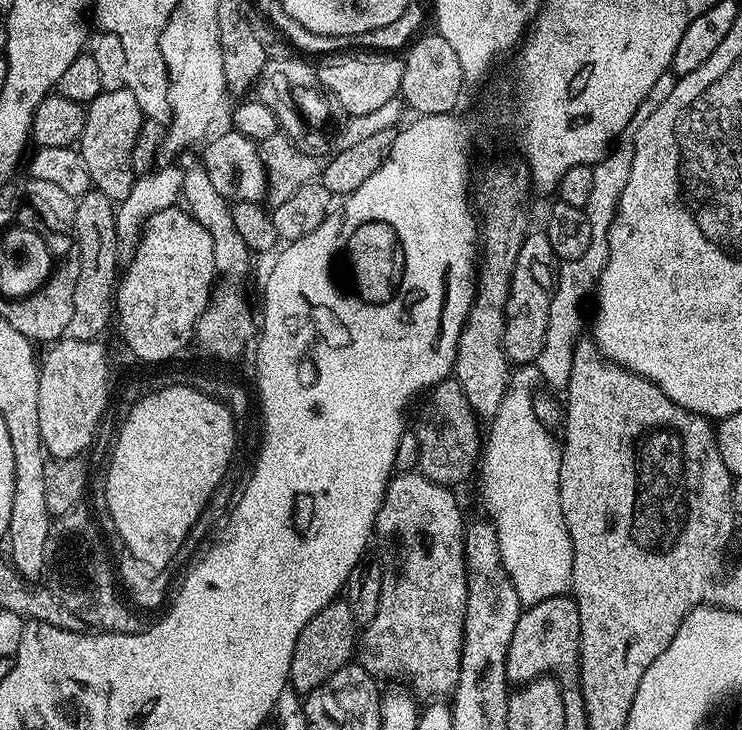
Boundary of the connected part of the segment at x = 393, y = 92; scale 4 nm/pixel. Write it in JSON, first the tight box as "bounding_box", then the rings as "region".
{"bounding_box":[314,50,404,116],"region":[[[349,50],[325,55],[321,60],[324,61],[314,68],[316,79],[338,108],[340,103],[341,110],[348,116],[371,114],[390,102],[390,98],[400,96],[404,61],[399,55],[379,50]]]}

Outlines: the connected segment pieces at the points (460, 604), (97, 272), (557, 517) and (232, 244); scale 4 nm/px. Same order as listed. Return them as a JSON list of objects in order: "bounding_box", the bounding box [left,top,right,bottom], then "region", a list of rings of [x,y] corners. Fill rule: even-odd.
[{"bounding_box":[358,470,468,698],"region":[[[417,470],[415,472],[401,472],[399,474],[393,475],[392,479],[388,481],[388,488],[384,491],[384,501],[380,503],[380,509],[376,515],[376,526],[374,529],[374,540],[375,543],[380,543],[384,547],[384,553],[378,556],[378,563],[380,565],[380,585],[382,586],[382,594],[380,595],[380,601],[378,602],[378,614],[374,614],[374,622],[363,625],[362,631],[358,636],[358,663],[367,670],[372,676],[377,678],[383,678],[383,676],[397,676],[397,681],[406,682],[407,687],[411,689],[413,693],[421,694],[420,692],[425,692],[428,698],[440,698],[440,696],[445,692],[445,694],[451,693],[456,687],[458,682],[458,674],[460,673],[460,663],[462,662],[462,654],[464,653],[464,619],[466,618],[466,598],[468,597],[468,567],[464,561],[464,529],[466,527],[466,519],[460,513],[460,504],[456,501],[456,496],[451,487],[436,484],[430,478],[426,478],[424,473]]]},{"bounding_box":[63,189,118,340],"region":[[[90,189],[77,199],[72,236],[76,259],[79,262],[77,283],[74,285],[73,313],[63,337],[67,340],[99,339],[114,314],[113,294],[118,280],[118,250],[115,203],[96,189]]]},{"bounding_box":[478,364,572,605],"region":[[[521,364],[518,371],[520,372],[511,377],[508,381],[508,389],[502,398],[502,402],[498,406],[496,415],[491,417],[490,424],[492,429],[486,432],[486,443],[482,448],[482,461],[478,466],[478,476],[480,474],[480,500],[484,503],[487,519],[494,526],[494,530],[498,534],[498,550],[502,558],[502,566],[506,570],[506,574],[510,578],[510,582],[514,586],[514,590],[518,594],[521,605],[537,604],[546,598],[554,598],[555,596],[565,595],[569,591],[572,583],[572,539],[566,530],[566,522],[562,518],[562,506],[560,505],[560,454],[561,445],[558,443],[549,429],[542,426],[542,422],[538,418],[538,414],[534,410],[534,402],[532,401],[532,393],[534,391],[532,380],[534,382],[540,380],[540,371],[536,369],[535,364]]]},{"bounding_box":[178,151,250,276],"region":[[[185,151],[179,157],[178,166],[184,171],[182,186],[180,187],[183,203],[186,205],[187,212],[195,220],[202,222],[206,234],[210,234],[210,238],[214,241],[214,262],[217,271],[223,275],[225,272],[228,276],[246,275],[250,253],[246,242],[242,242],[242,237],[238,235],[238,230],[234,227],[234,218],[229,201],[221,197],[218,190],[214,188],[207,170],[204,169],[201,157],[195,151]]]}]

